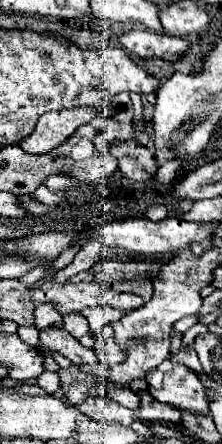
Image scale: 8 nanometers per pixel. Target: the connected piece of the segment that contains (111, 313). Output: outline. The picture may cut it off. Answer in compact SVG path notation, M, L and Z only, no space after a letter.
M97 306L97 308L85 308L81 310L81 314L89 320L89 326L91 326L91 332L99 332L105 324L113 324L117 322L119 318L125 316L123 310L115 310L111 306Z

